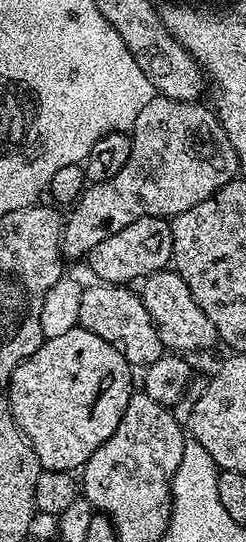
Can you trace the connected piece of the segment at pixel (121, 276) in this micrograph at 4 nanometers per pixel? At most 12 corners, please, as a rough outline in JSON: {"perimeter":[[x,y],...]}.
{"perimeter":[[136,218],[86,253],[106,285],[130,286],[171,263],[170,220]]}

